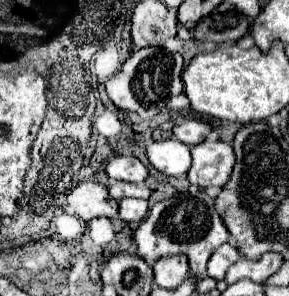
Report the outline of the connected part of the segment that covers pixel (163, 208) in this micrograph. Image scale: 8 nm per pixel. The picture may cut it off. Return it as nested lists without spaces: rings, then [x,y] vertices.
[[[203,190],[197,194],[179,194],[169,200],[157,202],[149,216],[139,224],[139,228],[133,232],[133,240],[137,244],[137,254],[143,256],[149,264],[153,264],[157,258],[171,256],[171,254],[187,254],[189,268],[195,280],[201,280],[207,276],[207,260],[209,256],[229,240],[229,232],[219,220],[219,212],[215,212],[215,198],[207,196]]]

